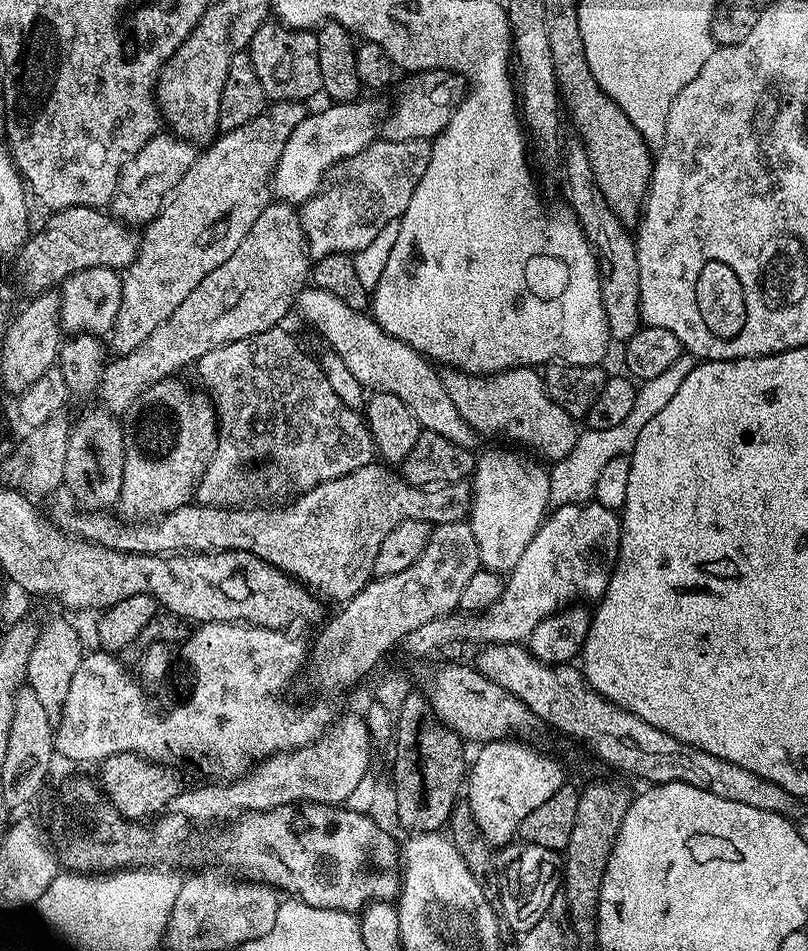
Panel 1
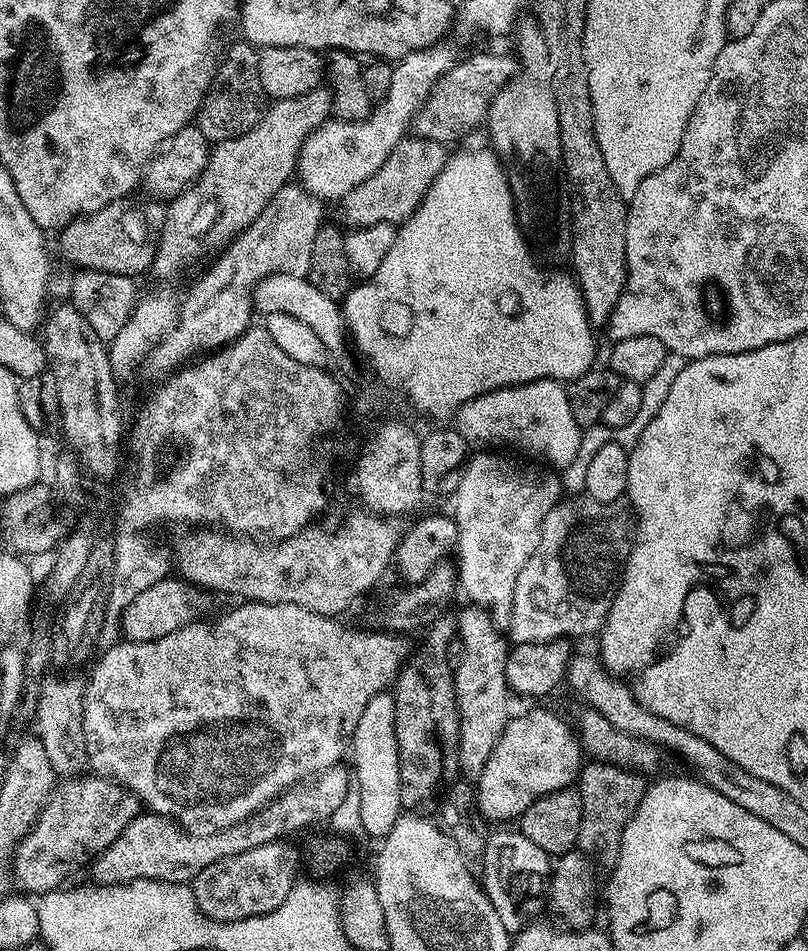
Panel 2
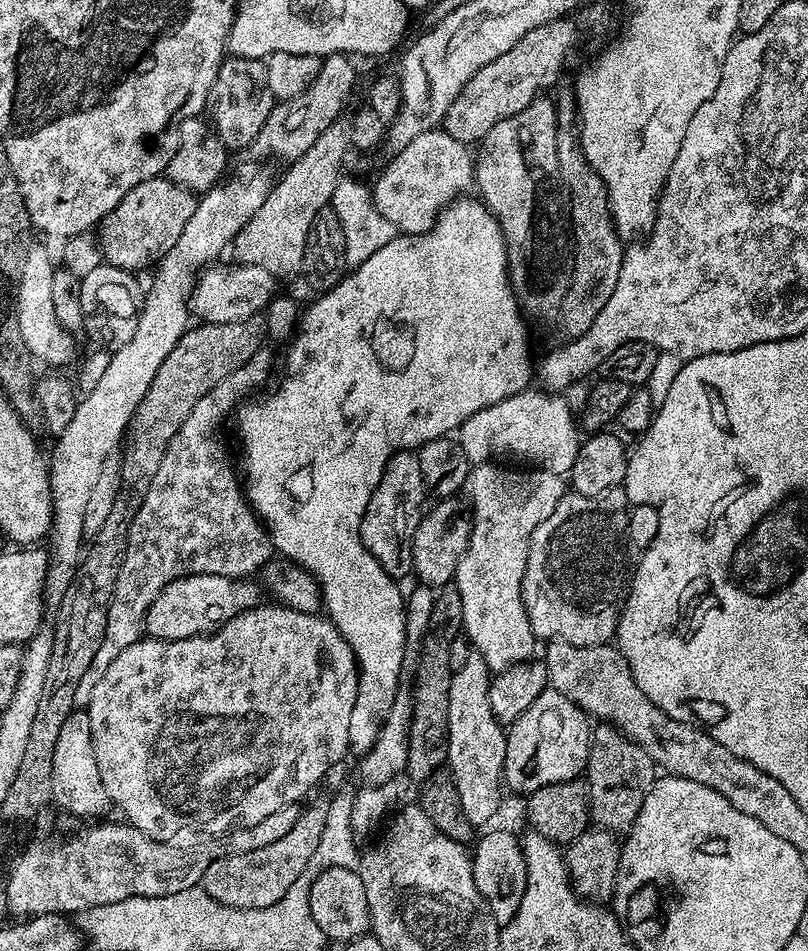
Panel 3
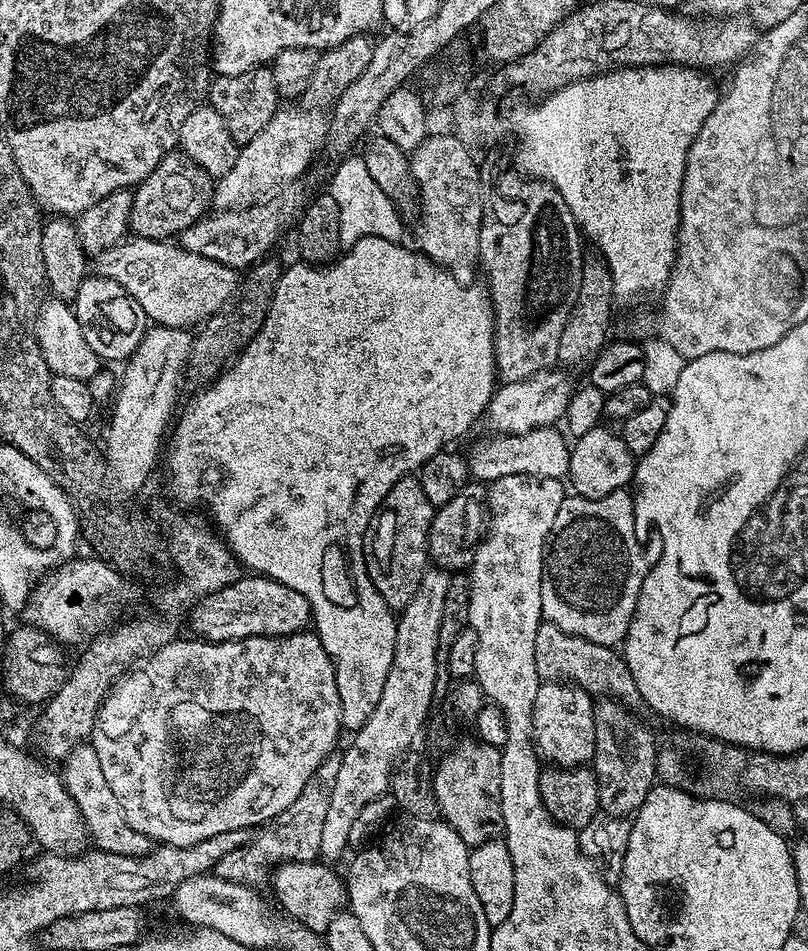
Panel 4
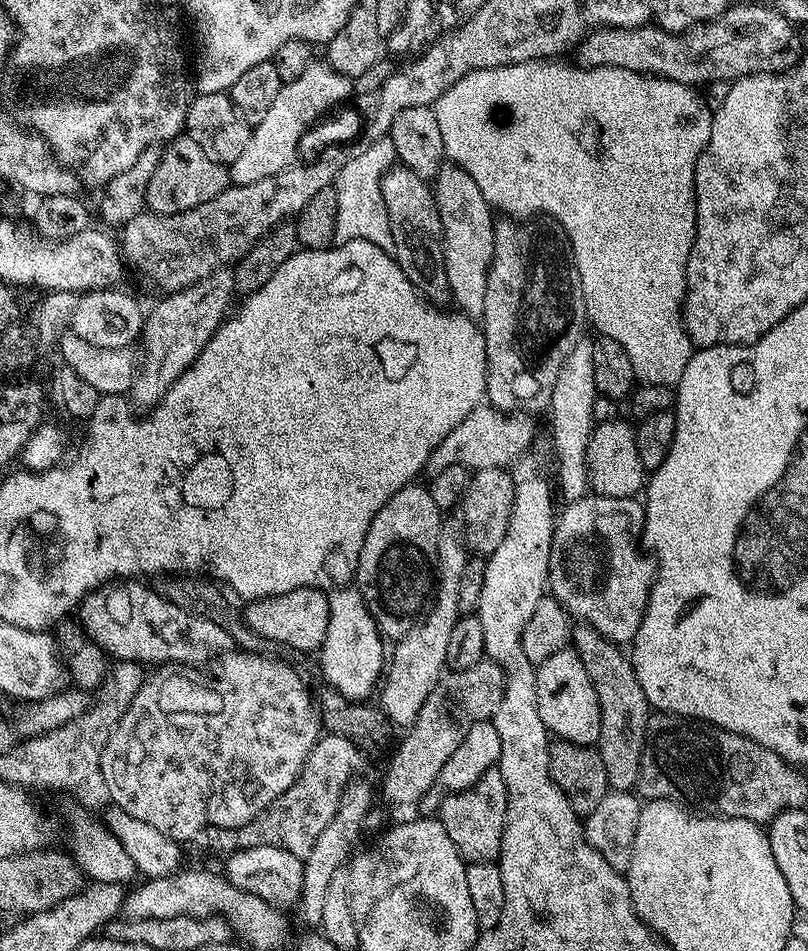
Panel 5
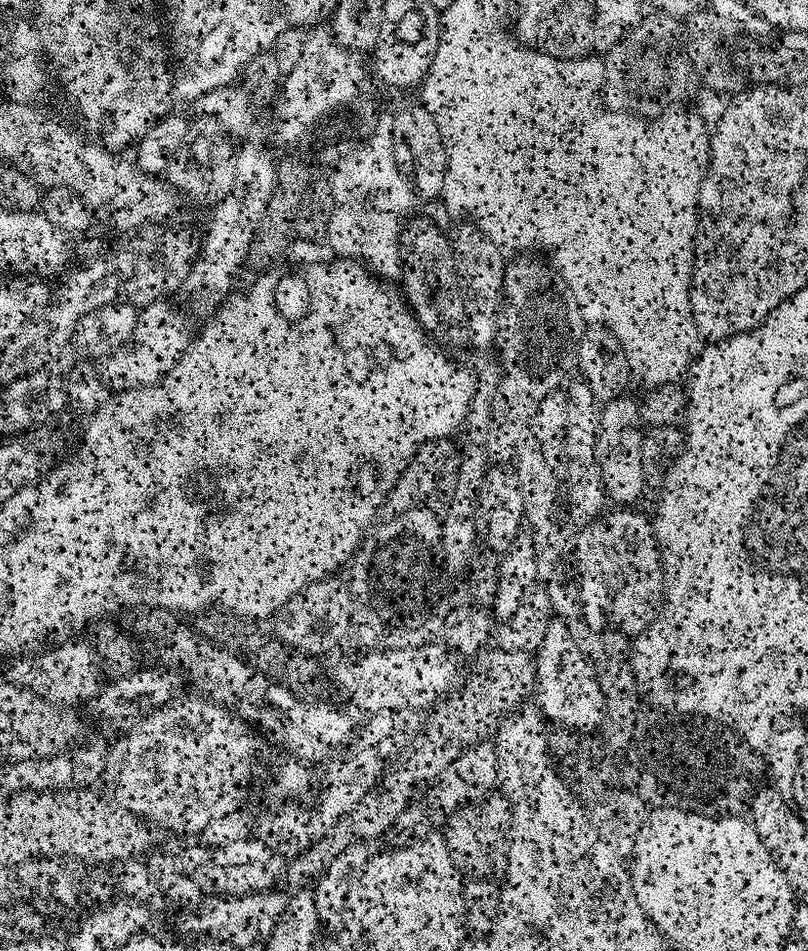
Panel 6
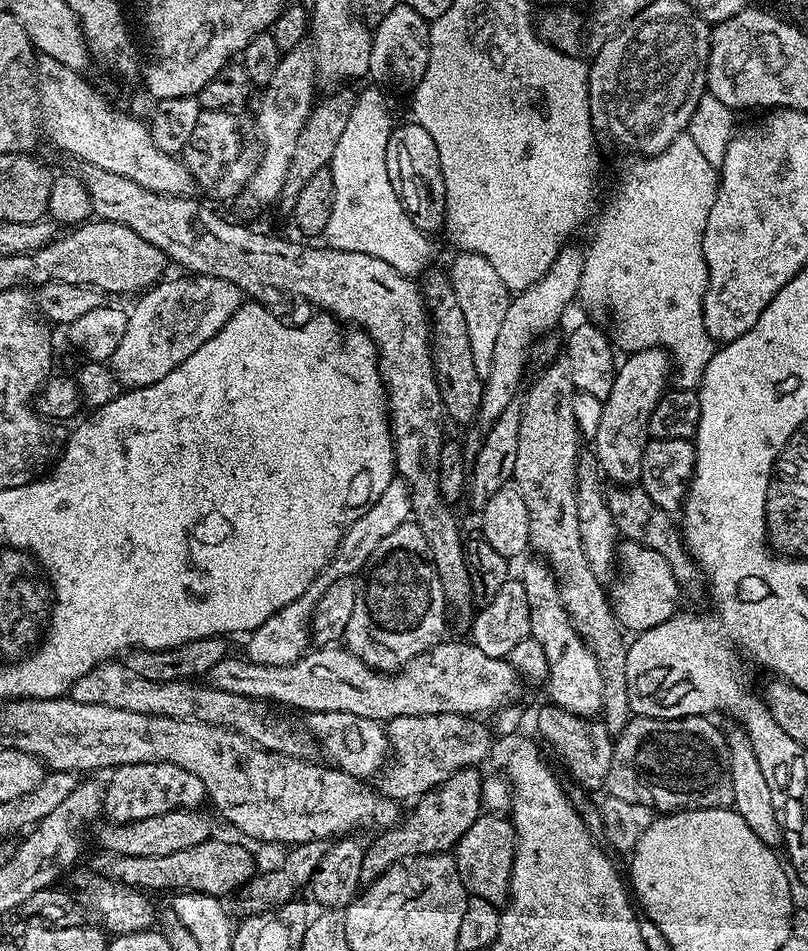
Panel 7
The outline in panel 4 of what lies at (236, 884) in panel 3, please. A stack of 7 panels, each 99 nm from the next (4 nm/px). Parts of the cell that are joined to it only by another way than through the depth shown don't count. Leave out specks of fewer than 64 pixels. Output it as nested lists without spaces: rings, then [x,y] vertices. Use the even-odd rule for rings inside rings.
[[[329,758],[325,760],[324,765],[320,767],[319,775],[317,775],[312,781],[306,785],[306,787],[302,790],[302,794],[298,794],[298,798],[294,798],[294,802],[290,807],[281,814],[281,816],[276,817],[274,821],[274,826],[276,828],[269,827],[267,830],[269,832],[264,832],[259,836],[259,834],[253,835],[251,842],[249,842],[246,846],[242,846],[238,850],[230,850],[230,854],[225,854],[219,862],[217,862],[214,874],[218,878],[226,878],[226,882],[238,882],[239,884],[247,884],[249,886],[260,886],[260,883],[267,881],[269,879],[270,873],[275,869],[277,866],[282,864],[293,864],[294,862],[312,862],[320,856],[320,843],[322,842],[322,826],[326,823],[326,810],[330,807],[330,790],[332,789],[332,781],[329,779],[333,774],[336,772],[336,765],[337,761],[335,759]]]

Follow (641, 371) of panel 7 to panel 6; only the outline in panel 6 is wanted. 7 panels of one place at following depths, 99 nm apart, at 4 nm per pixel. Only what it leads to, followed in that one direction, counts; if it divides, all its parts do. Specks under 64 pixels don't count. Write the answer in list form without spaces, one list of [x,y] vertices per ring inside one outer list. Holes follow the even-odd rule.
[[[625,394],[607,401],[600,408],[600,421],[596,427],[596,457],[602,470],[604,495],[616,506],[635,505],[635,500],[646,492],[642,474],[642,438],[646,428],[640,423],[639,403],[630,397]]]

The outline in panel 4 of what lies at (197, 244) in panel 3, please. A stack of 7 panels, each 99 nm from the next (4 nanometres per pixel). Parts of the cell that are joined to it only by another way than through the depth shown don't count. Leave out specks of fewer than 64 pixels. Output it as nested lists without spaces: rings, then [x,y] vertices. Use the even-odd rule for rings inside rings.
[[[277,107],[274,118],[270,118],[270,122],[266,122],[263,130],[241,147],[233,168],[225,176],[221,176],[215,181],[212,202],[217,209],[245,208],[251,204],[258,204],[262,200],[267,200],[269,196],[283,188],[284,185],[299,181],[301,179],[300,175],[311,166],[316,151],[323,144],[326,144],[328,140],[328,120],[325,113],[324,116],[320,113],[323,111],[312,110],[316,112],[307,112],[304,108],[284,107]]]

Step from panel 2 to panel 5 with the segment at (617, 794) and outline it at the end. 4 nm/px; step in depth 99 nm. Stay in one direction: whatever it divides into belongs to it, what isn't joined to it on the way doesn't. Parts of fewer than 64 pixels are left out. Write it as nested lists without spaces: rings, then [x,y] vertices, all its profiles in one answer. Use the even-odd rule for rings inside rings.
[[[580,622],[571,629],[570,644],[582,658],[582,666],[586,666],[586,674],[590,674],[590,682],[594,682],[594,690],[598,694],[602,714],[598,751],[602,762],[606,762],[608,787],[617,792],[632,792],[636,788],[644,749],[644,731],[648,728],[650,715],[650,705],[638,682],[638,674],[629,653],[621,645],[595,632],[588,624]]]

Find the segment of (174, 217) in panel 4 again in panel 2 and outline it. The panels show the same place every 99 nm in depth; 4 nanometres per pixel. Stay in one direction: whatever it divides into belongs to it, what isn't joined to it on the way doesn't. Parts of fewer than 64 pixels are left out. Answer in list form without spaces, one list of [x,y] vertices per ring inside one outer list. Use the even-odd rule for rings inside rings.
[[[156,198],[136,199],[115,200],[88,216],[77,216],[65,228],[59,229],[63,259],[77,269],[89,272],[109,272],[133,278],[139,277],[139,272],[147,273],[156,257],[166,208]]]

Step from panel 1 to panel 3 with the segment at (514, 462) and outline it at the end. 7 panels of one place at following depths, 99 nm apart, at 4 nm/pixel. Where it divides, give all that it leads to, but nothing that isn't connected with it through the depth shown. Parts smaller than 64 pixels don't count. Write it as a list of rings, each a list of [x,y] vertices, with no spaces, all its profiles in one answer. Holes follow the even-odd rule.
[[[489,462],[475,465],[469,471],[463,491],[468,492],[467,503],[470,505],[472,533],[468,549],[462,554],[454,577],[458,594],[462,594],[462,618],[464,619],[462,632],[474,649],[475,655],[481,656],[489,672],[495,674],[515,664],[525,663],[531,657],[528,655],[535,650],[536,644],[538,645],[538,638],[533,634],[530,618],[526,614],[522,594],[526,558],[532,535],[539,530],[542,522],[546,522],[546,518],[550,518],[554,506],[558,506],[558,502],[564,496],[566,480],[564,476],[553,472],[521,470],[519,467],[505,466],[500,462]]]

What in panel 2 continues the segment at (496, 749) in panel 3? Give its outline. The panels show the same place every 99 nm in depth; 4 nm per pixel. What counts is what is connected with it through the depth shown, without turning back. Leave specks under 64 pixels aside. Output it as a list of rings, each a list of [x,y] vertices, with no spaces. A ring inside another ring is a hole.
[[[467,606],[458,612],[458,638],[462,642],[462,666],[454,670],[456,677],[456,705],[460,716],[460,772],[465,777],[479,777],[486,766],[486,758],[494,754],[494,746],[498,746],[498,738],[502,738],[502,730],[508,724],[508,696],[510,689],[506,682],[506,658],[510,651],[510,644],[503,635],[499,636],[498,626],[493,622],[485,608]]]

